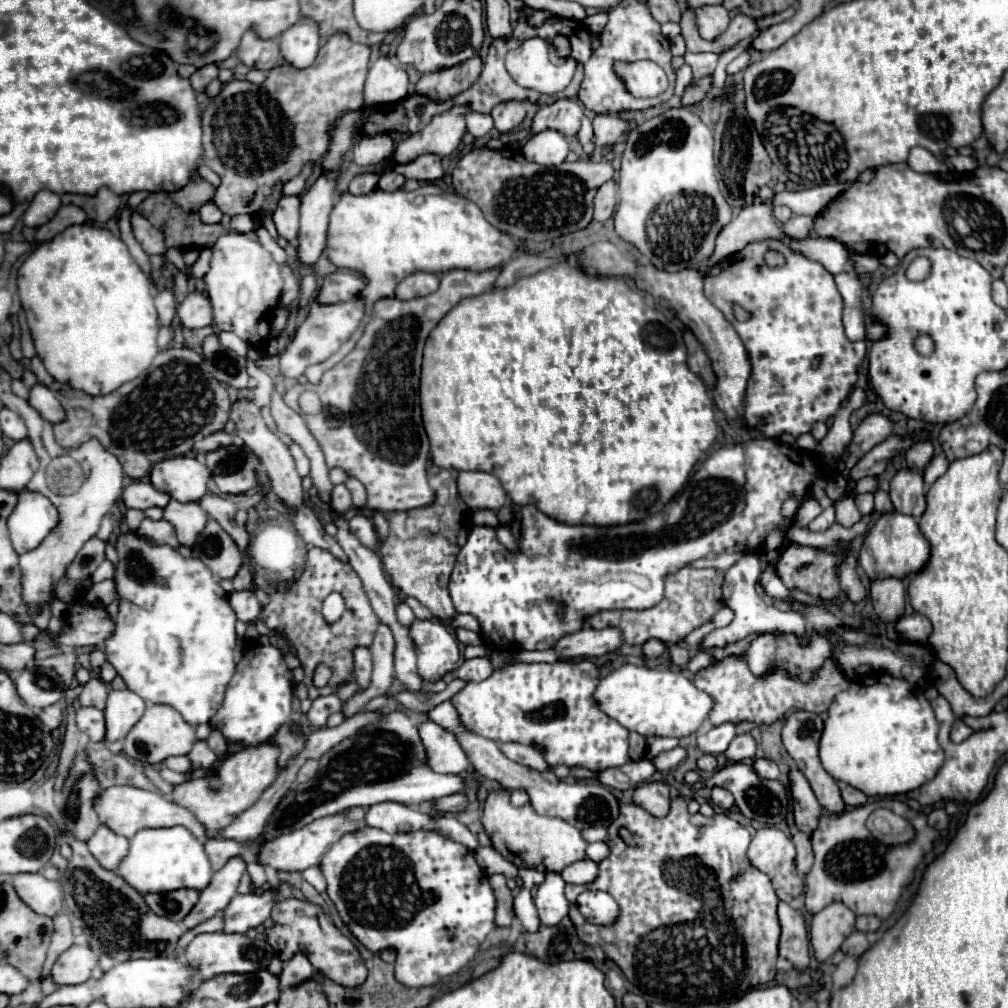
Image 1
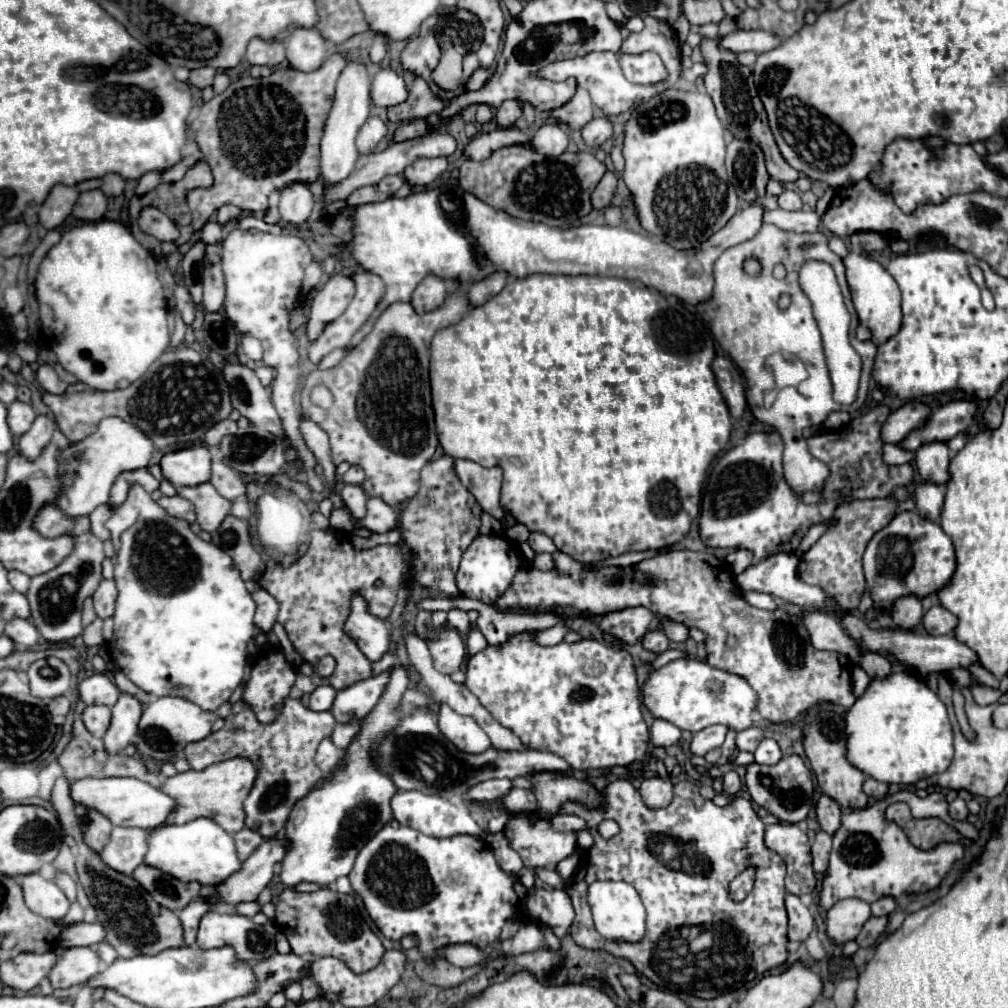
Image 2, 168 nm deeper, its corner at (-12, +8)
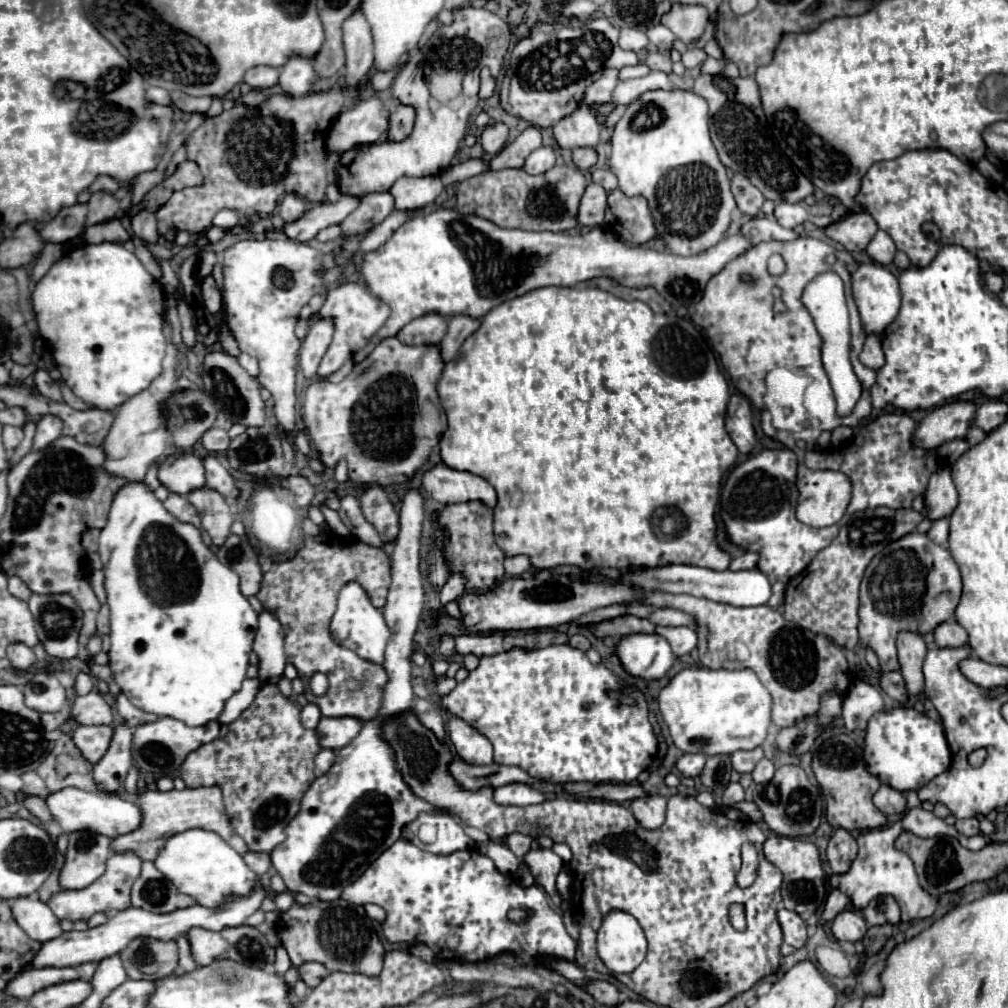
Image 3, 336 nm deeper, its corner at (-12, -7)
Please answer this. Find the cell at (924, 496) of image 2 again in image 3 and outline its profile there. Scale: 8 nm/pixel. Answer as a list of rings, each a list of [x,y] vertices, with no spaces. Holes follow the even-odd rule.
[[[941,517],[941,519],[935,519],[931,523],[931,529],[927,531],[929,539],[939,543],[939,545],[945,545],[947,543],[947,537],[949,537],[949,519],[947,517]]]

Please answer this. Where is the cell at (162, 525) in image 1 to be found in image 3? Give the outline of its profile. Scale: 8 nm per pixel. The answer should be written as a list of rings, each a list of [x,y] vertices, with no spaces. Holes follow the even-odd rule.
[[[169,495],[167,499],[165,499],[165,509],[173,515],[173,517],[177,517],[181,523],[191,523],[191,525],[195,525],[195,527],[199,527],[199,515],[197,515],[197,511],[195,511],[195,507],[187,501],[187,497],[183,497],[183,495]]]

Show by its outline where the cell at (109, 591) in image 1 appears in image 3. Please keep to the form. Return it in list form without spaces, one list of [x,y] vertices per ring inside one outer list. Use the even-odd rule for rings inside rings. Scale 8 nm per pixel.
[[[103,605],[97,615],[97,633],[99,635],[109,633],[109,607],[107,605]]]

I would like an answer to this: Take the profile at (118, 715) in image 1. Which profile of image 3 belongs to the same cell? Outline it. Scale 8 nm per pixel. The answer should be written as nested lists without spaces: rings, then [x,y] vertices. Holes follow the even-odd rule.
[[[117,723],[111,745],[107,753],[99,759],[93,769],[93,779],[103,791],[117,791],[123,787],[125,775],[131,767],[131,745],[133,745],[133,727],[127,723]]]

